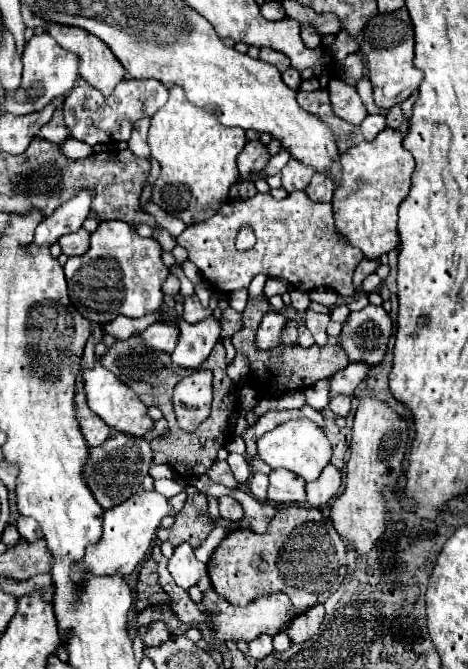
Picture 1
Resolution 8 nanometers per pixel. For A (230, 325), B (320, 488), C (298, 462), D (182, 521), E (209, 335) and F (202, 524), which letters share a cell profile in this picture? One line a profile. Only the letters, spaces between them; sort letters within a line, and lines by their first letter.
A
B
C
D F
E

